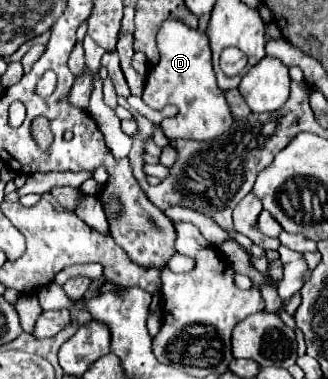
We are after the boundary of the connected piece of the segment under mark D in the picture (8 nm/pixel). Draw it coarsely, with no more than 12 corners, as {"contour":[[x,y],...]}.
{"contour":[[180,21],[158,31],[160,63],[142,99],[176,105],[170,141],[232,125],[208,37]]}

